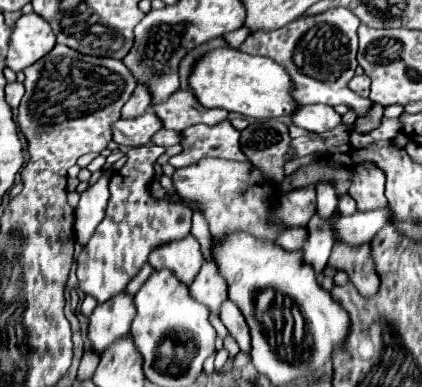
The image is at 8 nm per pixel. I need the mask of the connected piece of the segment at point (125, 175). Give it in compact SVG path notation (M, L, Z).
M144 144L138 148L130 148L128 150L128 162L122 166L122 170L114 172L110 176L110 200L108 200L108 208L106 208L106 216L104 220L98 224L96 232L92 234L92 238L88 240L88 244L84 246L82 254L78 256L78 280L80 280L80 288L86 294L92 294L98 304L110 300L112 296L124 292L126 284L140 272L140 268L146 264L148 254L166 242L172 240L180 240L186 238L190 234L190 224L192 224L192 210L186 204L170 204L168 200L154 200L150 196L150 184L154 178L154 162L158 160L158 156L164 152L162 146L156 144Z

